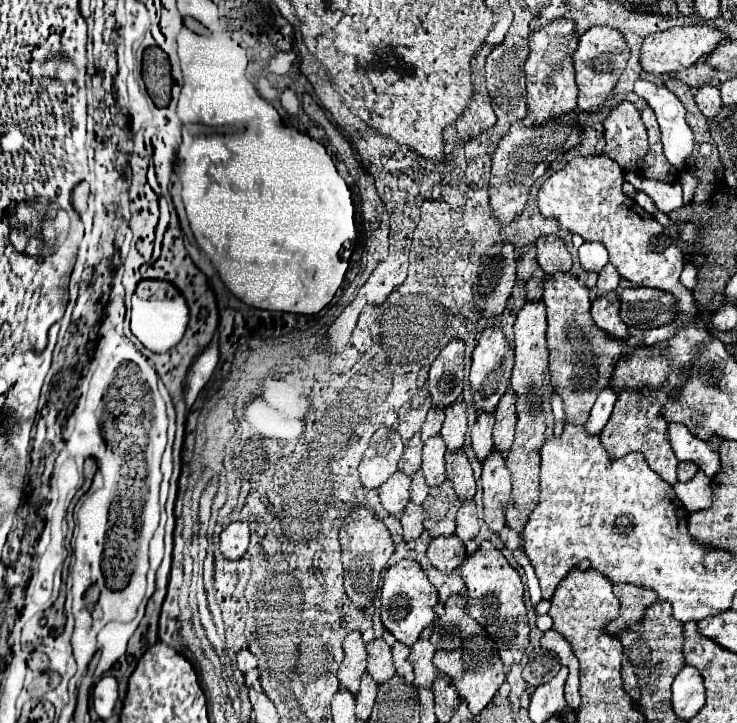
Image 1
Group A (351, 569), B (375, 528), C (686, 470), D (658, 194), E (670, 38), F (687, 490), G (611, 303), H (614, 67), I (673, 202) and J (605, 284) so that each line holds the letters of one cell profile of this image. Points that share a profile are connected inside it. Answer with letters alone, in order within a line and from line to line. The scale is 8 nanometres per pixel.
A B
C
D I
E
F
G
H
J

